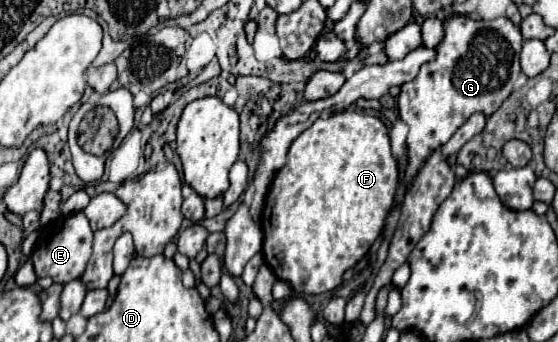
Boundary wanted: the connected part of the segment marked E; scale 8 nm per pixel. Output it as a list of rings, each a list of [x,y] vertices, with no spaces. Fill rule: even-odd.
[[[82,211],[66,215],[50,233],[46,233],[32,253],[32,263],[38,277],[52,277],[54,283],[70,283],[82,275],[92,255],[92,229]]]

